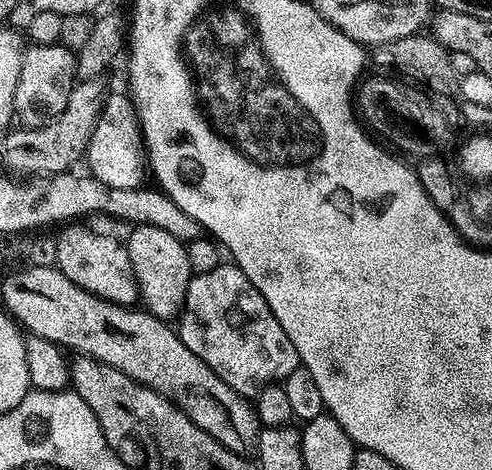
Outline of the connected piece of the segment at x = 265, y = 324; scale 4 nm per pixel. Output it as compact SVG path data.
M221 263L214 271L193 276L178 318L180 339L226 387L245 399L256 399L265 388L283 383L301 368L300 356L274 319L258 287L246 279L235 263Z

